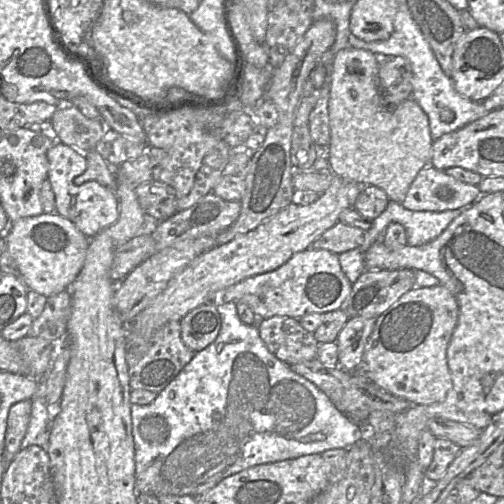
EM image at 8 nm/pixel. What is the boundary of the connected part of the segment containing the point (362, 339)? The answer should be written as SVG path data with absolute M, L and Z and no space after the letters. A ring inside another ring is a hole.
M349 318L336 340L338 367L352 373L361 367L365 346L375 322L374 318Z

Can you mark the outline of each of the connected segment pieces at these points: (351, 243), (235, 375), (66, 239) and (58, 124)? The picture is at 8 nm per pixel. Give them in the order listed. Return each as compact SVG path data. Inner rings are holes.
M337 222L325 231L312 244L314 249L325 249L335 254L360 248L364 242L365 231L361 228Z
M235 302L217 306L221 317L221 329L213 343L202 351L196 352L192 360L177 376L147 405L131 405L132 435L135 449L135 489L136 494L148 494L155 497L162 495L199 497L220 481L250 467L269 464L288 459L295 459L308 454L322 454L331 449L348 449L364 439L363 425L355 423L340 412L327 395L306 378L291 370L290 366L275 357L266 347L259 335L257 323L244 324L237 313Z
M56 212L21 218L10 225L4 232L5 242L28 290L47 298L66 291L84 265L90 239Z
M75 106L57 108L50 122L57 134L57 142L76 151L92 150L109 129L103 119L89 119Z

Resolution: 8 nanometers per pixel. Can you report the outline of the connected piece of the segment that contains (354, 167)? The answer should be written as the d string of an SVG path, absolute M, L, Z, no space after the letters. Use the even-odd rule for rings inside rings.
M350 46L334 55L328 103L330 144L327 147L327 159L329 170L334 175L359 185L378 186L390 200L402 203L420 170L430 166L434 140L429 118L418 102L410 98L394 107L382 102L378 83L379 67L375 54L369 50Z

